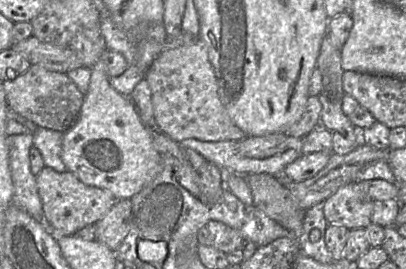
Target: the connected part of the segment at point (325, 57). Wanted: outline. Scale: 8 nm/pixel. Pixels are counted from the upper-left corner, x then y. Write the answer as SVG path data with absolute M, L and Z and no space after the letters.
M328 33L321 42L316 67L322 74L322 89L317 95L322 106L320 123L331 132L355 139L355 126L342 109L345 91L342 84L344 69L341 64L341 47L333 44Z

